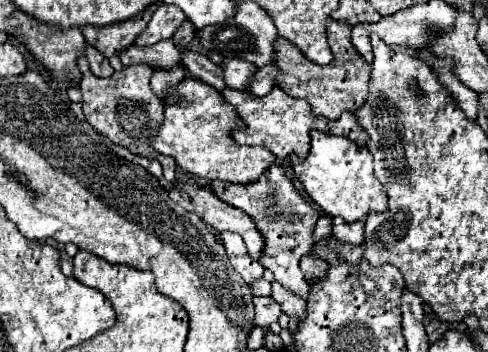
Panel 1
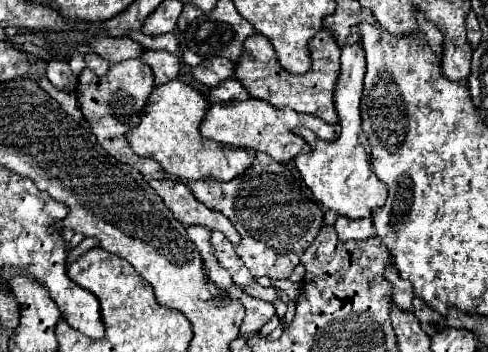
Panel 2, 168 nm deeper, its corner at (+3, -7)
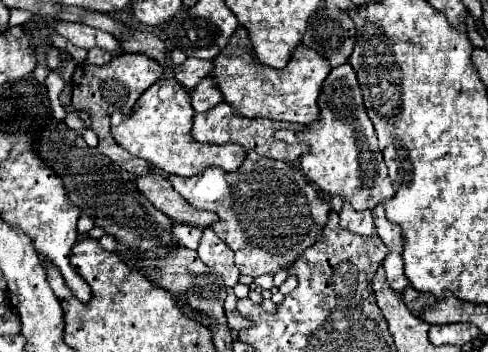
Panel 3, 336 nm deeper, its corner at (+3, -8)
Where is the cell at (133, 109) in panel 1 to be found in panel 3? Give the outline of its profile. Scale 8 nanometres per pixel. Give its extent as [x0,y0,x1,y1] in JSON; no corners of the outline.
[71,54,163,176]

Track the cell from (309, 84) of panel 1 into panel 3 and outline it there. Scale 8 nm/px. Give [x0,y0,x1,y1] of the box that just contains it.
[215,26,331,124]

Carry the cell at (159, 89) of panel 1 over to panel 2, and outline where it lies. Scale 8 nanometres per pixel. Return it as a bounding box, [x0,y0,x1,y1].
[141,49,181,85]

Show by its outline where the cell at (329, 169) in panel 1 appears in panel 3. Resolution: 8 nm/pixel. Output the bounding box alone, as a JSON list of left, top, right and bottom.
[277,62,393,212]

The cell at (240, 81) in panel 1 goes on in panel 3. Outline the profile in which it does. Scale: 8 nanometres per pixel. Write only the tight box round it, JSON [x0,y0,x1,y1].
[175,58,213,90]

